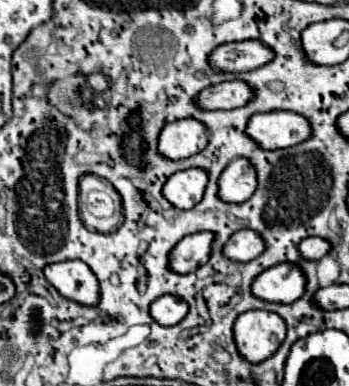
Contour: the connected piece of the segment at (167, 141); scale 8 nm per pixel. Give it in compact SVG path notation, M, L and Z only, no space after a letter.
M194 118L176 120L168 126L164 126L164 130L160 132L160 138L158 138L160 156L172 158L172 160L190 158L190 156L198 154L200 150L204 150L206 144L208 144L208 132Z

